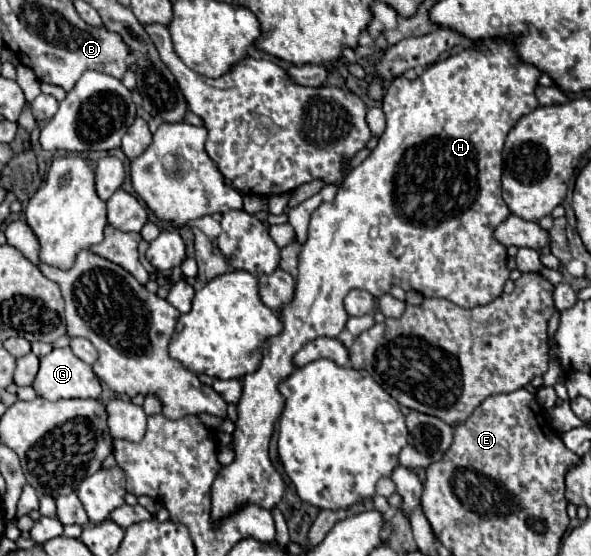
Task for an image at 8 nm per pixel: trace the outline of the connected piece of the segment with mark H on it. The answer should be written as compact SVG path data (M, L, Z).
M503 42L487 44L477 50L463 50L439 60L415 80L399 76L391 82L383 98L387 128L369 158L347 172L335 200L331 204L321 204L311 214L309 236L299 252L295 294L279 312L283 332L263 342L259 370L243 378L243 396L237 404L239 420L233 432L235 460L223 466L211 490L211 514L215 520L239 510L247 502L271 510L283 498L281 474L267 452L275 420L285 404L285 398L277 390L277 382L295 370L293 356L307 342L319 336L339 336L349 320L343 306L343 298L349 290L367 288L379 298L387 294L395 282L403 290L415 290L425 298L445 298L461 308L485 306L503 292L503 284L509 278L507 248L493 236L493 230L511 216L501 198L501 154L509 130L519 118L539 106L535 100L539 74L535 66L517 58L511 42Z

